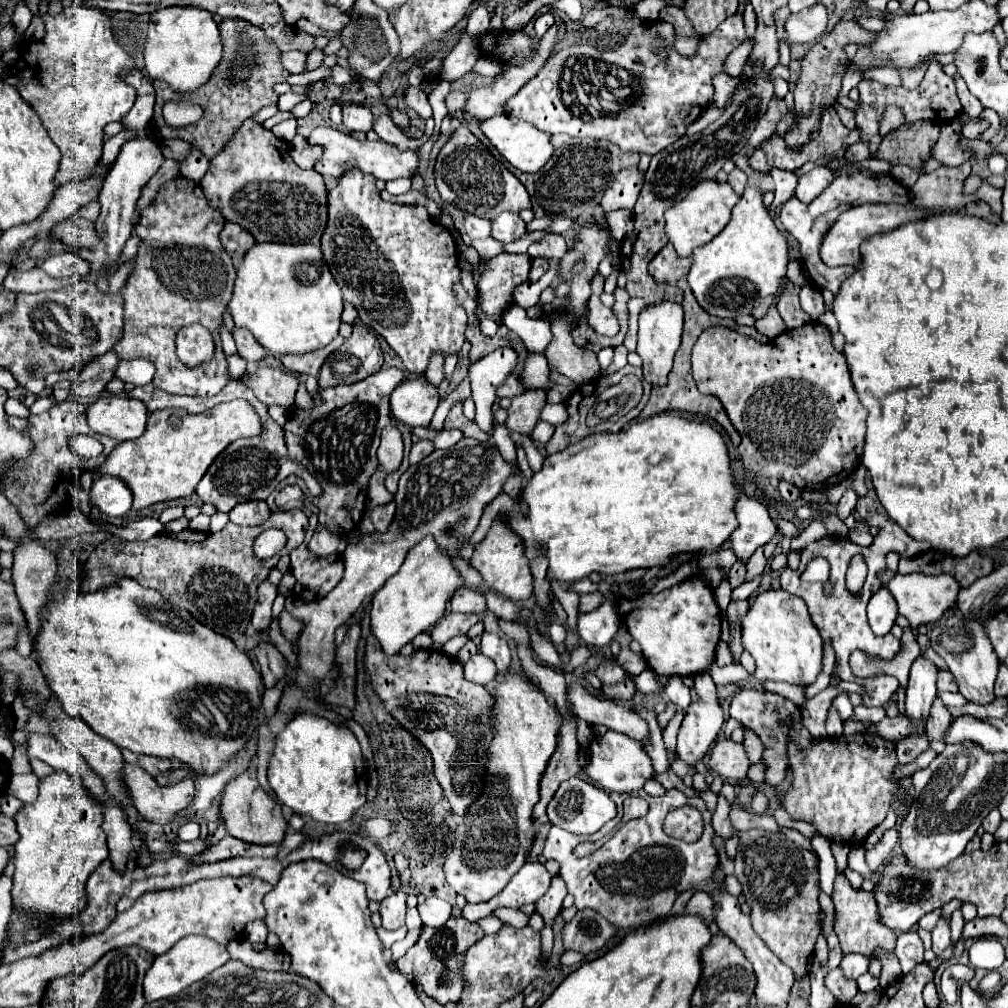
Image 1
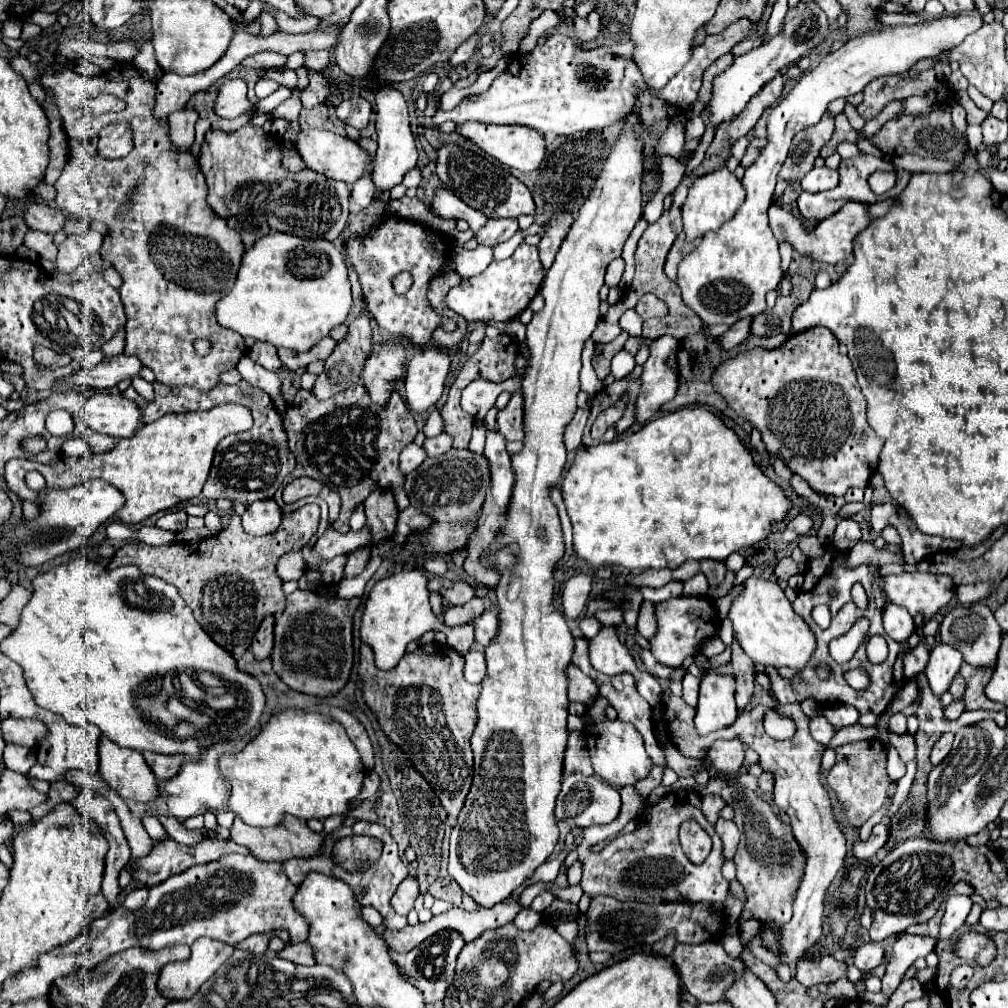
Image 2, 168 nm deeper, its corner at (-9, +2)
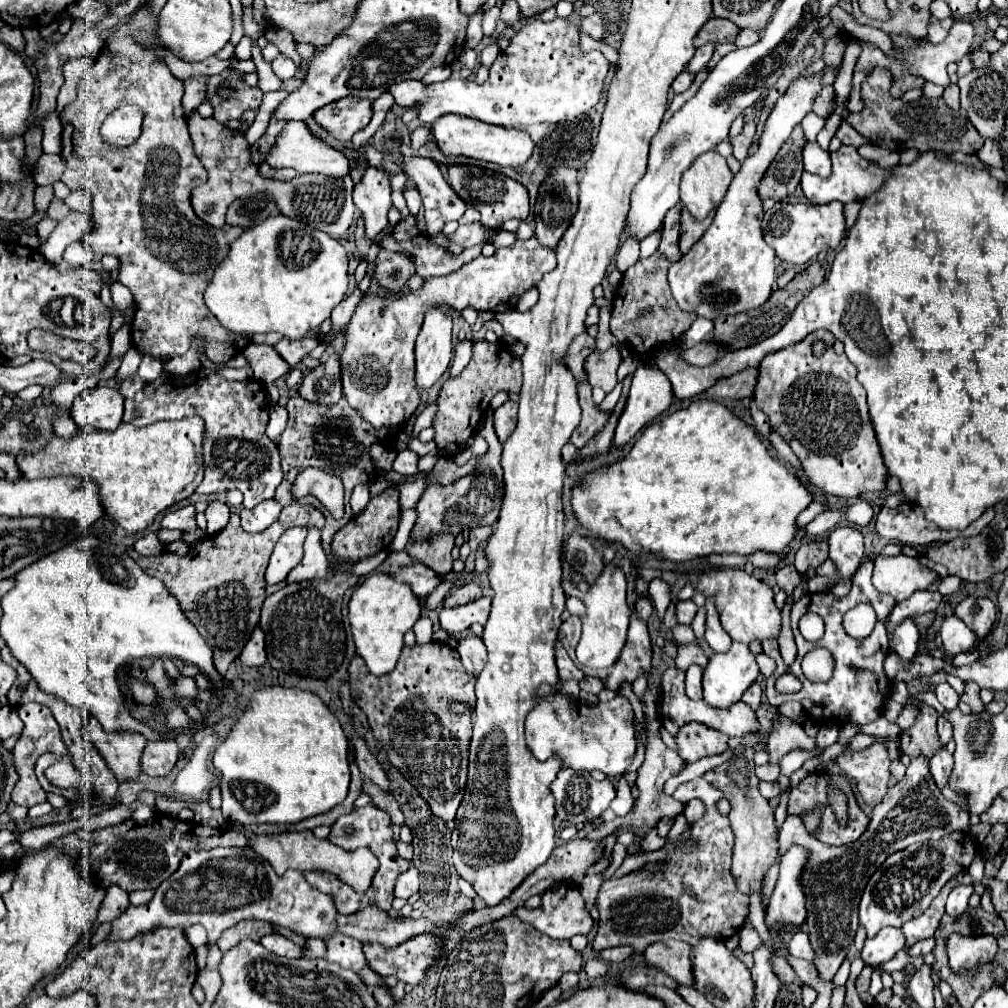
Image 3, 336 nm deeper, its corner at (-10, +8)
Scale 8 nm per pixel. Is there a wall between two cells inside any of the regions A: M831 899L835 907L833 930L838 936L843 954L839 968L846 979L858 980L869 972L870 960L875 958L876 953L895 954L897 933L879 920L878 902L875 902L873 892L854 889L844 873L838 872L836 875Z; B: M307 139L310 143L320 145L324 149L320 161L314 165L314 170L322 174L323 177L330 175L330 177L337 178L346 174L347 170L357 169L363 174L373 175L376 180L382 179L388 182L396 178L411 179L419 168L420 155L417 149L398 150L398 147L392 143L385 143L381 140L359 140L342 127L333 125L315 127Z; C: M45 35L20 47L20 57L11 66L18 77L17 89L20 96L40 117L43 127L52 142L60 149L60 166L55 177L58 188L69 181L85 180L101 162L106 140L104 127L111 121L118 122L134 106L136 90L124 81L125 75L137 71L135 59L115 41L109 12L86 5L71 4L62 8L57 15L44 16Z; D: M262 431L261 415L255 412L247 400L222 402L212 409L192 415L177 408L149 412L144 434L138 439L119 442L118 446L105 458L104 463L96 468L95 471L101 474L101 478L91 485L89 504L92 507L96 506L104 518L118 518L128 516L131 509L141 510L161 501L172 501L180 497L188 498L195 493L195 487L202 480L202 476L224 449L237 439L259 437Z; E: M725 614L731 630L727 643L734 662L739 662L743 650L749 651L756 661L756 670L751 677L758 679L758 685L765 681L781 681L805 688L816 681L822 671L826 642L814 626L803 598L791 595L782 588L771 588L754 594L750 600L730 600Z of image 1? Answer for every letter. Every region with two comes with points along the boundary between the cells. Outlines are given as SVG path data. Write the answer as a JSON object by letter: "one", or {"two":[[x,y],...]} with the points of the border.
{"A":{"two":[[843,954],[857,952],[870,958]]},"B":"one","C":"one","D":{"two":[[101,476],[112,475],[121,478],[133,494],[133,508]]},"E":{"two":[[750,600],[748,608],[741,618],[741,644],[743,649]]}}

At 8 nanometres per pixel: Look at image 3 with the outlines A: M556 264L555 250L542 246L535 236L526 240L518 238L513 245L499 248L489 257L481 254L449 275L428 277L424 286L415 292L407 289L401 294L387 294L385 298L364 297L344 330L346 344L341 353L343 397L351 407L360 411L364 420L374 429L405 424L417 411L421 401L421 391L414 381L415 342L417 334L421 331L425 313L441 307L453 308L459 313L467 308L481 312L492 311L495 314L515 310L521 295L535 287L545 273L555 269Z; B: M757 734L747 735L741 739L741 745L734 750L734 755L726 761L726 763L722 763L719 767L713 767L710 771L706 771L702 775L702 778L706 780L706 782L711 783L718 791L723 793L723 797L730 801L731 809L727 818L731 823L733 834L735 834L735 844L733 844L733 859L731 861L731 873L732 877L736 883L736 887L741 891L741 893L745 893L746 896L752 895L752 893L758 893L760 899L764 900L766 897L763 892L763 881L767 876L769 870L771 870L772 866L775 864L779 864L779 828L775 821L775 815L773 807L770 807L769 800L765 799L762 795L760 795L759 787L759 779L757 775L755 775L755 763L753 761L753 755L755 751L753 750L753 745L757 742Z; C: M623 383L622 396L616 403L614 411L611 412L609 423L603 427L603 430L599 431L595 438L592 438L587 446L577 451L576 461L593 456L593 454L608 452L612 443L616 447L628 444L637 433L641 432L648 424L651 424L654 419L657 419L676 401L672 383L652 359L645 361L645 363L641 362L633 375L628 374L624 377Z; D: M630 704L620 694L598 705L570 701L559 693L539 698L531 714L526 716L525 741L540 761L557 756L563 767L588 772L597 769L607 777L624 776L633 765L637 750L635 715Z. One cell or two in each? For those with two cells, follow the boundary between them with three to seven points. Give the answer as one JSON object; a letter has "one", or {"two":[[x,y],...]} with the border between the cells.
{"A":"one","B":"one","C":{"two":[[632,375],[624,406],[618,415],[612,437],[613,442]]},"D":"one"}

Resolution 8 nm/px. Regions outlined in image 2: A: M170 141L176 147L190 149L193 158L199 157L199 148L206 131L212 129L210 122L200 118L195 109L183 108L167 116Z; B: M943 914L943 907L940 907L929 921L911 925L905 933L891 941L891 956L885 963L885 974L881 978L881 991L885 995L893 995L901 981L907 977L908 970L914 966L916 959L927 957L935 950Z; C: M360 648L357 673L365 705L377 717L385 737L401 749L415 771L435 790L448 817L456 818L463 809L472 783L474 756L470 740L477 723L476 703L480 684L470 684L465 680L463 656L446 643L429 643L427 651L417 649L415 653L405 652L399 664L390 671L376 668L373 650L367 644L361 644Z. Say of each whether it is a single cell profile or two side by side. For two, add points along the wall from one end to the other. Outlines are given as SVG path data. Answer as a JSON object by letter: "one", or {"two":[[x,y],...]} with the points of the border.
{"A":{"two":[[200,118],[194,125],[195,136],[190,148]]},"B":{"two":[[905,933],[929,935],[937,939]]},"C":"one"}

